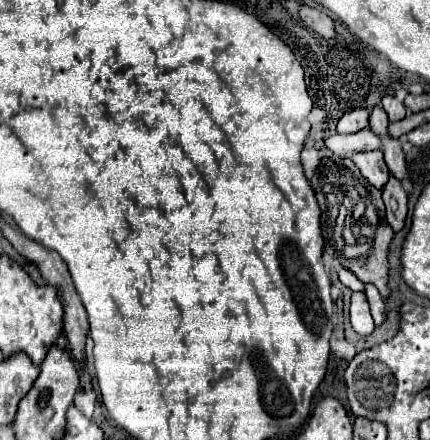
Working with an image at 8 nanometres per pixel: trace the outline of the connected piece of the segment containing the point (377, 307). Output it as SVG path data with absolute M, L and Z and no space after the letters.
M365 284L365 292L374 323L376 326L381 325L386 320L384 300L377 288L372 284Z

